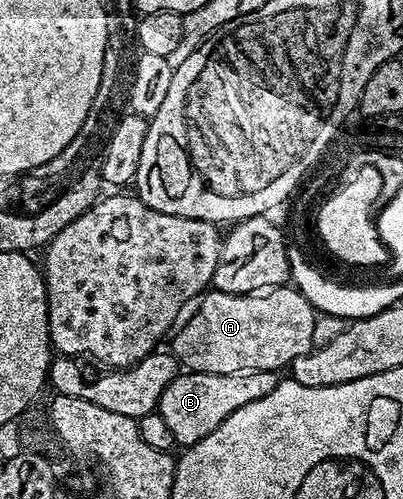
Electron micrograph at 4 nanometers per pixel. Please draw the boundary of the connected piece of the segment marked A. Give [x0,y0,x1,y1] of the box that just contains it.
[170,285,317,374]

